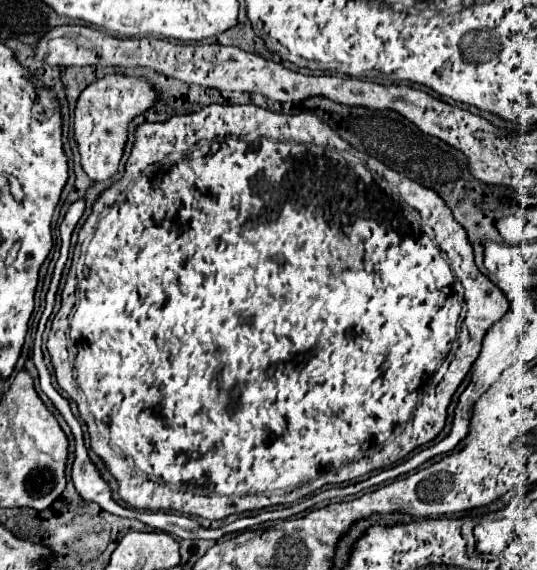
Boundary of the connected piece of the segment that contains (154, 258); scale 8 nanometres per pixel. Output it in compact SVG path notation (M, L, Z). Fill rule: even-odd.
M211 104L190 115L174 115L164 123L140 125L136 129L132 155L126 161L128 181L120 179L98 197L74 249L72 265L61 292L61 308L52 321L48 351L52 355L58 385L78 405L80 417L88 425L92 451L118 479L120 497L134 509L174 509L178 513L198 515L210 521L224 519L234 513L260 511L272 505L290 505L324 485L354 481L372 471L380 471L398 463L410 451L430 443L440 435L446 423L448 405L472 363L478 359L484 335L510 309L506 295L476 267L466 231L454 223L450 209L434 191L410 181L402 173L388 169L376 157L350 147L336 131L332 131L312 113L280 115L268 109L260 109L262 107L254 104ZM176 193L186 193L182 195L186 199L202 199L206 205L182 205L182 209L176 209L176 197L180 197ZM420 217L434 229L440 249L424 233ZM455 281L460 281L464 287L462 298L452 287ZM461 323L460 347L456 351L456 359L452 359L442 381L434 385L434 375L450 353L458 334L457 324L460 328Z

